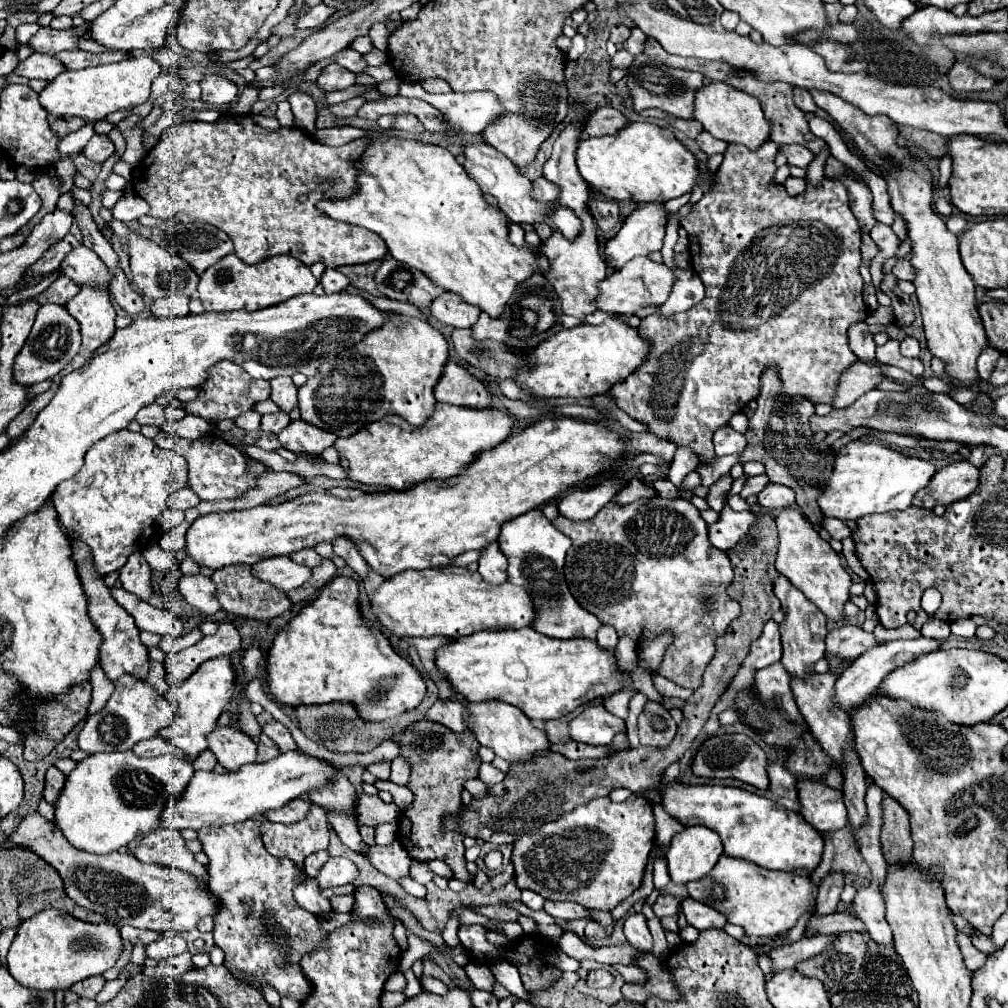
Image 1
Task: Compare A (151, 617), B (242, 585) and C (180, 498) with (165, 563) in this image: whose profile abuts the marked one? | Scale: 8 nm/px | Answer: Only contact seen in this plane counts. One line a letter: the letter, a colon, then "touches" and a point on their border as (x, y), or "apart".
A: apart
B: apart
C: apart

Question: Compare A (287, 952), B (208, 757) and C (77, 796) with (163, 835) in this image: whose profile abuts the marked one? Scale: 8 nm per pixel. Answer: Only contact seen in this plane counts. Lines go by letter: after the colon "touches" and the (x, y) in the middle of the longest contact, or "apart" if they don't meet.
A: touches (206, 874)
B: apart
C: touches (152, 830)

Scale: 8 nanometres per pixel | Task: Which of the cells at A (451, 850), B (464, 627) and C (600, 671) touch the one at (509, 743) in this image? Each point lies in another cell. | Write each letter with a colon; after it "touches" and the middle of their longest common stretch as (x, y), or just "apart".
A: touches (474, 736)
B: apart
C: touches (502, 701)

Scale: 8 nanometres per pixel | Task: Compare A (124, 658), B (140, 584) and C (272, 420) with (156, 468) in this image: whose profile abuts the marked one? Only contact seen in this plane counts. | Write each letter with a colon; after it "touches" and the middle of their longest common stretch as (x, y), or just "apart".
A: touches (88, 557)
B: touches (127, 559)
C: apart

